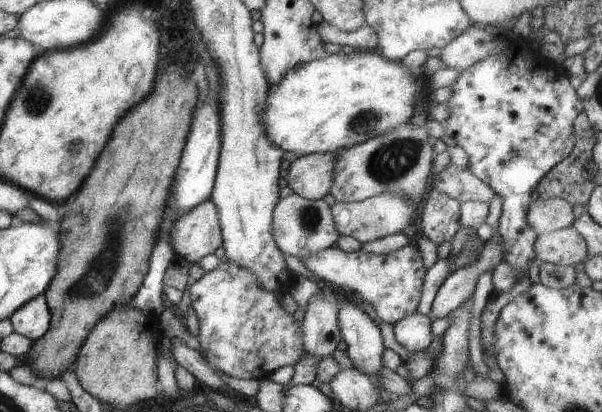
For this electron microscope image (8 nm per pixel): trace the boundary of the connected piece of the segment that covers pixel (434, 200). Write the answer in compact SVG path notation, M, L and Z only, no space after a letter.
M432 188L428 191L422 211L420 211L421 235L436 246L444 241L450 241L459 228L458 216L457 201Z

